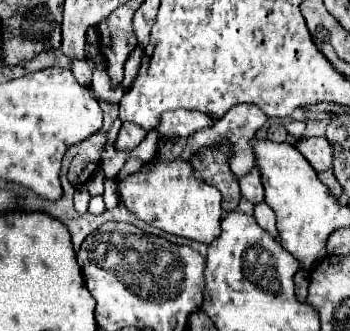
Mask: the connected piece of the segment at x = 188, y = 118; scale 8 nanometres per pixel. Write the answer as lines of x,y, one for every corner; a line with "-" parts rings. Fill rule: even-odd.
177,109
175,113
163,113
163,121
157,125
157,133
161,137
187,137
197,133
199,129
213,127
217,123
215,117
199,111
187,111
187,109

